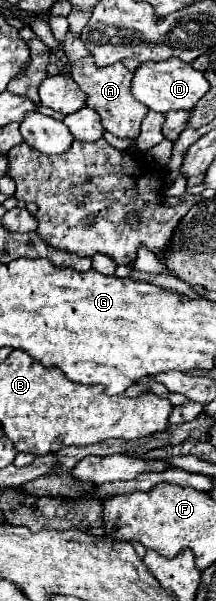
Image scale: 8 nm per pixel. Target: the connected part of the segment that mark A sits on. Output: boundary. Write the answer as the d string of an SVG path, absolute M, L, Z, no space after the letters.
M93 56L81 58L71 64L71 76L77 82L77 86L87 94L87 106L99 110L105 130L119 136L119 138L125 138L125 136L137 138L141 120L149 112L149 110L145 110L145 106L141 106L141 102L137 102L133 98L129 74L133 74L133 72L129 72L121 62L115 62L105 68L97 68Z

